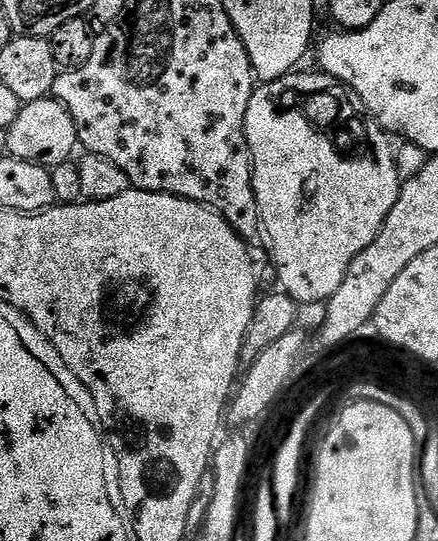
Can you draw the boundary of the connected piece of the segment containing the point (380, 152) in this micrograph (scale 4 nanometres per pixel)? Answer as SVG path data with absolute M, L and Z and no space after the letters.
M293 72L273 82L257 85L252 91L250 108L246 108L244 131L248 148L252 152L252 187L260 213L260 225L263 237L265 239L268 237L268 250L272 253L273 264L276 265L276 278L280 281L279 289L292 297L297 304L304 302L324 304L334 296L334 292L338 292L338 287L342 284L354 256L358 256L358 252L362 252L378 236L386 216L390 216L390 208L394 208L398 200L402 181L395 164L396 151L393 139L368 115L368 109L364 107L360 97L350 87L344 86L329 74L300 73Z

